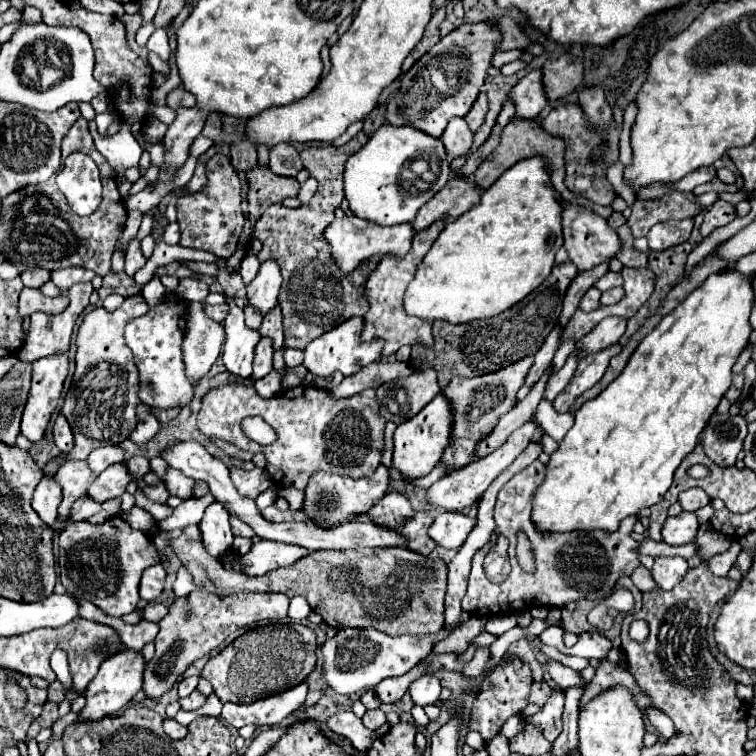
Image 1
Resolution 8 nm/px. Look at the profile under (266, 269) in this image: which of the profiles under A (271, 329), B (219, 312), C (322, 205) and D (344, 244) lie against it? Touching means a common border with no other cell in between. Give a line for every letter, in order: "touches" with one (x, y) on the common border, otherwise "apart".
A: touches (270, 310)
B: apart
C: touches (281, 276)
D: apart

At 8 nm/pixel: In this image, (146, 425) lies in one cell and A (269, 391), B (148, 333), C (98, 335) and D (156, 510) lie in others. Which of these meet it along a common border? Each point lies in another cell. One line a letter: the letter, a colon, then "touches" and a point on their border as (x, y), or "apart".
A: apart
B: touches (146, 405)
C: touches (137, 419)
D: apart

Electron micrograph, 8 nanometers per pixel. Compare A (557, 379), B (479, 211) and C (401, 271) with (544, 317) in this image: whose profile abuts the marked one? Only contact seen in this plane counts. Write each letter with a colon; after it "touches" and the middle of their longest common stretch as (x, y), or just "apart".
A: apart
B: touches (499, 313)
C: touches (432, 337)

